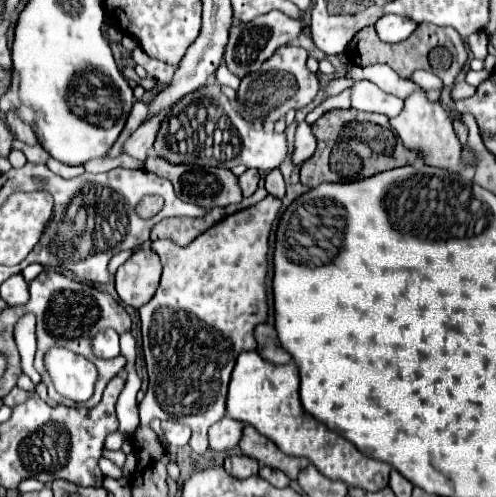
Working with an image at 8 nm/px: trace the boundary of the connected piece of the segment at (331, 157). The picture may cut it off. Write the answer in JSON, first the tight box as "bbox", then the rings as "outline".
{"bbox":[300,109,364,187],"outline":[[[334,109],[324,113],[314,125],[312,125],[312,133],[318,141],[318,149],[316,153],[302,163],[300,167],[300,181],[306,187],[318,187],[320,183],[348,183],[354,179],[360,179],[360,171],[364,167],[362,157],[354,151],[354,125],[348,127],[348,109]]]}

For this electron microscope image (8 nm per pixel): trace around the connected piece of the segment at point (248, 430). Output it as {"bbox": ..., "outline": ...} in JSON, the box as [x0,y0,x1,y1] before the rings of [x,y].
{"bbox":[240,425,308,479],"outline":[[[246,425],[242,439],[240,439],[240,449],[244,455],[256,459],[260,465],[268,465],[274,467],[282,473],[286,473],[290,479],[296,479],[300,469],[304,469],[308,465],[306,459],[298,459],[298,457],[288,457],[282,451],[278,451],[278,447],[268,441],[264,435],[260,435],[254,427]]]}

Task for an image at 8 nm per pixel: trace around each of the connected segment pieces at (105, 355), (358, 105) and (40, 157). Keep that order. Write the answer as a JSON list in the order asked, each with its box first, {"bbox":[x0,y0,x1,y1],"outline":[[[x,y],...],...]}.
[{"bbox":[92,329,121,359],"outline":[[[113,329],[98,333],[92,339],[92,353],[100,359],[112,359],[121,354],[120,336]]]},{"bbox":[352,81,402,117],"outline":[[[354,81],[352,87],[352,107],[358,111],[368,111],[368,113],[384,113],[388,117],[398,115],[402,111],[402,99],[384,93],[380,87],[376,87],[370,81]]]},{"bbox":[12,141,50,163],"outline":[[[14,141],[14,145],[12,147],[20,147],[20,151],[24,151],[24,155],[28,157],[28,161],[30,163],[46,163],[48,159],[50,159],[50,155],[36,143],[34,147],[22,147],[22,143],[18,143],[18,141]]]}]

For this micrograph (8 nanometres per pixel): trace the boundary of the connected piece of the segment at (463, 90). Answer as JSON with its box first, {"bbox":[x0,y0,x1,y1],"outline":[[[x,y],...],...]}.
{"bbox":[452,81,474,101],"outline":[[[458,81],[452,89],[452,99],[458,101],[458,99],[466,99],[466,97],[472,97],[474,95],[474,87],[470,87],[466,81]]]}

